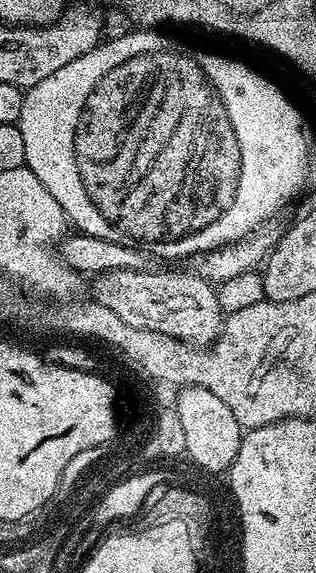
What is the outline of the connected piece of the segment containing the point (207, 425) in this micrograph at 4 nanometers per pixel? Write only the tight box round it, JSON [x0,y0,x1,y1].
[173,385,241,473]

